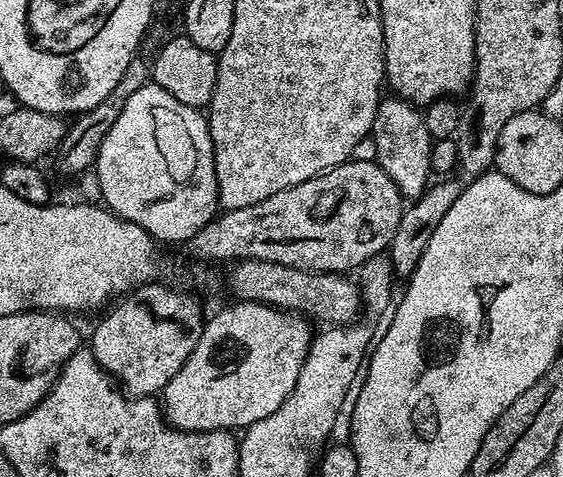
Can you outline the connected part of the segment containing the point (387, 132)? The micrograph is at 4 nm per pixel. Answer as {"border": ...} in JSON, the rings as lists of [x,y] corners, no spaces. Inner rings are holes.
{"border":[[[397,95],[379,101],[372,136],[376,143],[375,162],[396,183],[403,198],[417,199],[426,192],[432,181],[430,146],[432,138],[424,127],[423,110],[417,105],[403,101]]]}

